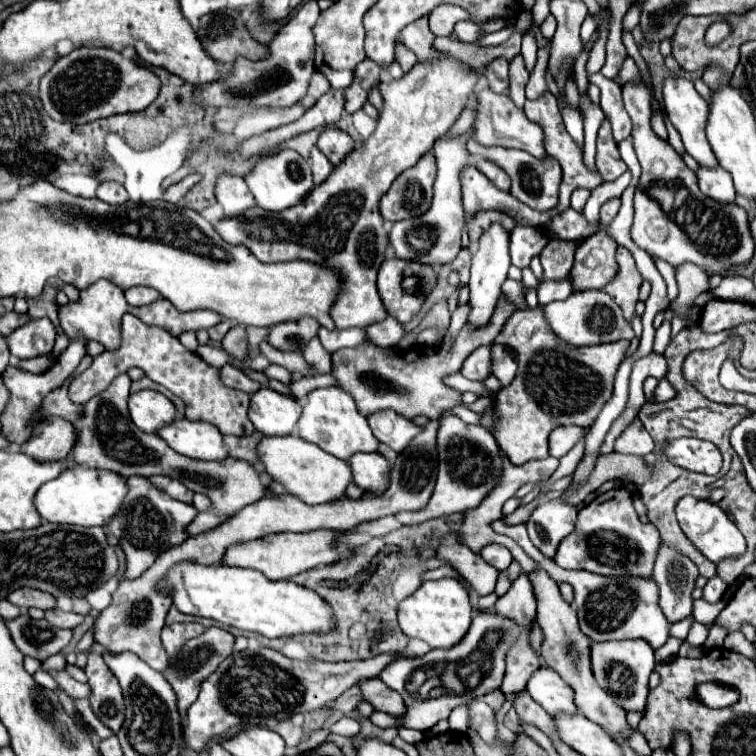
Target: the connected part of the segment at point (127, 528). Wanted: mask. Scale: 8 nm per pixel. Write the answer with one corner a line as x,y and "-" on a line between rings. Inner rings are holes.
128,477
128,499
124,499
124,509
108,521
108,531
120,539
120,545
126,553
126,579
140,577
156,559
158,553
168,549
168,545
178,545
184,541
184,525
188,525
198,511
188,505
180,503
156,487
144,477

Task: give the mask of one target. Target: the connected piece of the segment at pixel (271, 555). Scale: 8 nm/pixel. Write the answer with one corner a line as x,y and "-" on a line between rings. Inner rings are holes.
310,531
310,533
276,533
266,535
264,539
254,539
246,543
234,543
226,549
220,565
230,567
250,567
262,571
268,579
290,579
302,571
308,571
318,565
328,565
338,561
338,553
334,551
334,531

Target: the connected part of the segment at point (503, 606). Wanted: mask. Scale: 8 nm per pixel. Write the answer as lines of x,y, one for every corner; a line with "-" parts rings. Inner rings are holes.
522,571
518,579
512,581
508,593
496,601
496,611
516,619
522,625
528,625
536,617
536,597
528,573

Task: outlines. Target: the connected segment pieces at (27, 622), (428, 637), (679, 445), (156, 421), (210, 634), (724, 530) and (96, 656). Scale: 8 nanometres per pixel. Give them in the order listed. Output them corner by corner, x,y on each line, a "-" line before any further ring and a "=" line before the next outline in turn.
26,613
6,623
10,627
12,639
16,647
38,661
48,659
50,655
56,655
68,647
72,641
74,631
70,629
56,629
48,621
34,621
=
454,577
438,581
426,581
408,599
398,605
398,623
408,637
418,637
430,645
430,649
450,649
458,645
472,623
472,605
468,601
468,589
=
676,439
666,445
668,460
688,471
716,475
722,467
722,455
714,443
700,439
=
156,391
132,393
128,399
128,409
134,425
144,433
158,433
178,417
174,403
=
210,627
184,647
184,651
180,653
180,659
170,659
170,667
164,671
164,677
176,691
182,717
186,715
186,709
196,701
202,681
208,679
208,675
212,675
212,671
218,667
218,663
224,661
232,653
232,645
234,645
234,635
230,631
226,631
222,627
=
684,497
678,505
676,505
676,517
678,523
682,527
682,531
686,533
686,537
714,563
720,563
724,559
730,557
740,557
746,553
746,539
740,533
740,529
734,525
734,521
714,503
708,501
700,501
696,497
=
92,651
88,655
88,665
84,671
88,675
88,685
92,689
90,703
96,717
116,733
124,723
126,711
118,679
112,675
108,665
104,665
104,659
98,651

